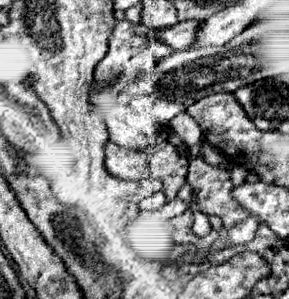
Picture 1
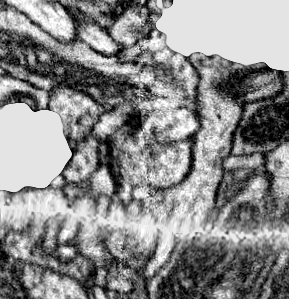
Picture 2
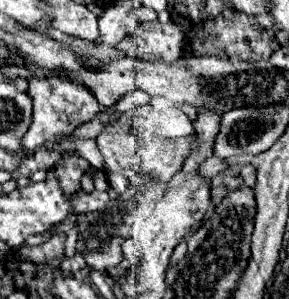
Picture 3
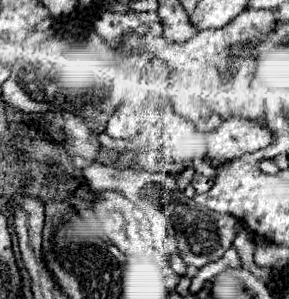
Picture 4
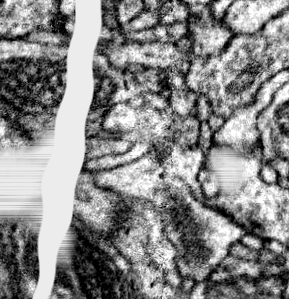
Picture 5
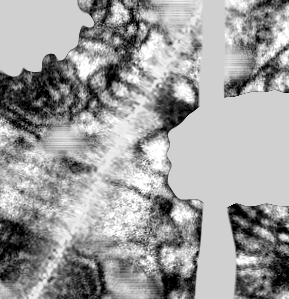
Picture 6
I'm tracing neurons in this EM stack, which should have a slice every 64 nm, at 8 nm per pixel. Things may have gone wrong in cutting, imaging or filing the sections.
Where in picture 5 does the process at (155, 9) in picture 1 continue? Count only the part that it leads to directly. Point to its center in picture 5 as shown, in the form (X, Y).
(209, 38)

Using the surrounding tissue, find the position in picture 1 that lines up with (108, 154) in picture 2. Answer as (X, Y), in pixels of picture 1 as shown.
(187, 148)

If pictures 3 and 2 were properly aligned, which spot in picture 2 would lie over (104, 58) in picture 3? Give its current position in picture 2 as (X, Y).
(110, 61)

